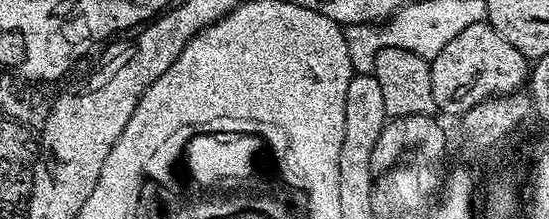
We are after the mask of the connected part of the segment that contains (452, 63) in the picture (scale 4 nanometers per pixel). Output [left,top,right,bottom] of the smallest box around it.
[430,22,528,118]

